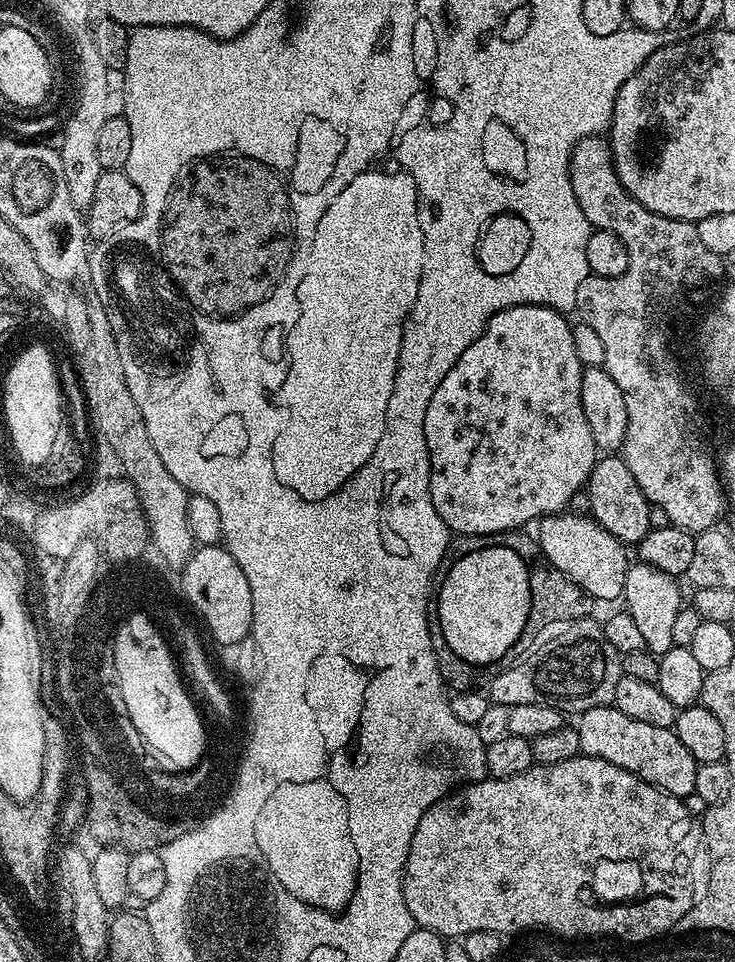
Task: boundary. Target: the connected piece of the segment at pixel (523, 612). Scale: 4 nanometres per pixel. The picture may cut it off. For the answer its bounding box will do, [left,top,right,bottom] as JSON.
[434,545,530,664]

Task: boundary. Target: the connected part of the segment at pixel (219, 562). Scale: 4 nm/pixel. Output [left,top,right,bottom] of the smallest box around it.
[183,544,250,646]

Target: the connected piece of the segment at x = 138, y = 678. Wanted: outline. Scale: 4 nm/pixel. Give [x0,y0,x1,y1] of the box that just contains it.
[112,612,209,769]

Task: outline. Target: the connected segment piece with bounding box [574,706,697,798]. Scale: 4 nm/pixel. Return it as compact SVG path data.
M614 706L591 708L579 713L577 720L580 721L575 721L574 727L578 730L578 742L583 755L622 766L622 770L630 770L630 774L672 796L685 798L695 793L696 759L690 750L686 750L686 746L682 746L682 742L678 742L672 728L638 722L638 718L630 718Z

